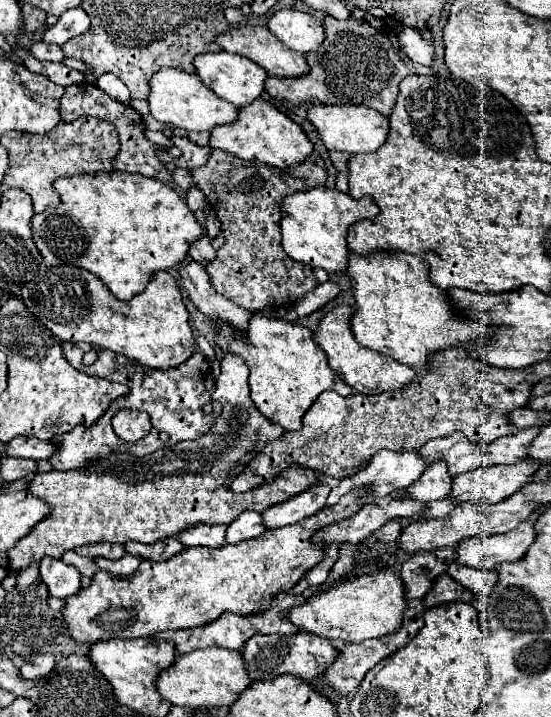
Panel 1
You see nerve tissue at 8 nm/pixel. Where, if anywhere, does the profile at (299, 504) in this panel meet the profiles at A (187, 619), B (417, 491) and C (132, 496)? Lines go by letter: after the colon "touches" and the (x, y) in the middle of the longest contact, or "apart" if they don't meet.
A: touches (298, 520)
B: apart
C: touches (291, 497)

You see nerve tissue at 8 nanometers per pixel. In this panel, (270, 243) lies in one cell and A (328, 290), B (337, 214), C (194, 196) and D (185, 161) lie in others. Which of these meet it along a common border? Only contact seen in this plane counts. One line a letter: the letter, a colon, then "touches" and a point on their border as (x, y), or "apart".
A: touches (304, 294)
B: touches (280, 226)
C: touches (203, 194)
D: touches (205, 163)

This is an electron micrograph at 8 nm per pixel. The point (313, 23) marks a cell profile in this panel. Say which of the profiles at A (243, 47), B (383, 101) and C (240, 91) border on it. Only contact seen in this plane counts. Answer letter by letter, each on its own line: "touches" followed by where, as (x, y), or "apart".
A: touches (283, 43)
B: touches (324, 38)
C: apart

